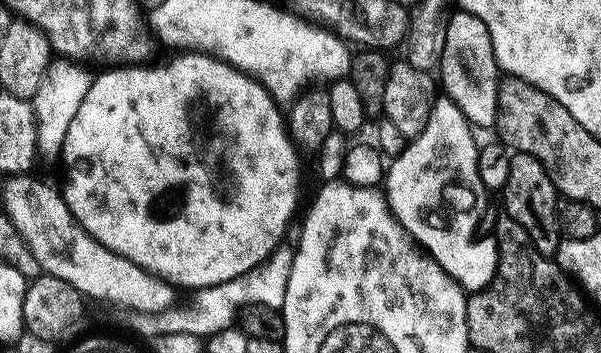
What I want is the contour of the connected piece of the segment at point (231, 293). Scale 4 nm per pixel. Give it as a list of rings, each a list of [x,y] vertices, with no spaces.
[[[282,244],[274,250],[266,262],[260,262],[246,274],[235,276],[226,282],[198,289],[197,310],[189,310],[174,320],[172,329],[179,334],[208,336],[230,329],[238,321],[246,306],[266,306],[280,310],[287,296],[287,280],[291,276],[291,264],[295,250],[292,245]]]

